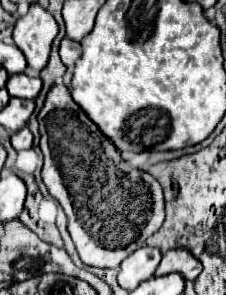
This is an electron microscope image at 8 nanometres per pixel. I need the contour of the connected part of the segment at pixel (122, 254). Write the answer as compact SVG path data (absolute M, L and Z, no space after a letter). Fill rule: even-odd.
M64 83L50 89L38 113L38 123L44 155L42 179L68 217L68 231L80 259L90 267L116 269L162 227L164 197L160 183L148 171L140 171L122 159L116 145L78 107Z

